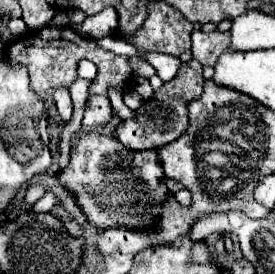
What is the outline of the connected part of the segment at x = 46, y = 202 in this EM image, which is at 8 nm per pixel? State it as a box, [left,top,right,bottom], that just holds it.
[32,192,58,212]

